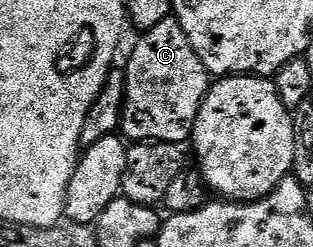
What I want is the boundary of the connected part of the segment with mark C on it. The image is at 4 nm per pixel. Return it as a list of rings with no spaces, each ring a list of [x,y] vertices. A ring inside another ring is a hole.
[[[176,17],[163,19],[163,23],[144,30],[138,37],[141,38],[129,62],[123,65],[125,106],[121,112],[120,132],[133,143],[166,141],[181,145],[188,142],[203,99],[209,93],[211,74],[203,67],[199,55],[195,55]]]

